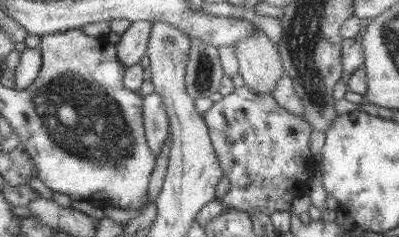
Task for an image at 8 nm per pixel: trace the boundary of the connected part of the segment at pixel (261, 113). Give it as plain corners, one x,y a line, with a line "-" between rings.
244,85
242,87
238,87
232,94
229,94
228,96
225,96
220,100
213,103
212,107
208,109
206,112
203,113
203,117
206,118
207,125
209,126
209,129
211,130
211,137
213,140
213,145
215,146
216,152
219,155
219,161
222,162
224,174
226,177
228,177
231,180
231,189
222,197
222,198
216,198
221,199
221,202
224,202
227,208
230,209
236,209
241,210
244,212
250,212
250,214
256,214
256,212
262,212
264,214
267,214
271,216
271,214
274,214
277,210
285,210
290,211
292,210
292,200
294,198
300,198
300,196
308,195
310,192
310,177
312,176
312,172
319,169
320,160
318,160
317,157
314,157
312,155
312,152
310,152
310,138
312,138
312,130
314,130
314,126
306,119
304,116
296,116
295,114
292,114
290,110
286,110
284,106
282,106
275,98
273,94
260,94
259,91
254,91
251,89
250,86

